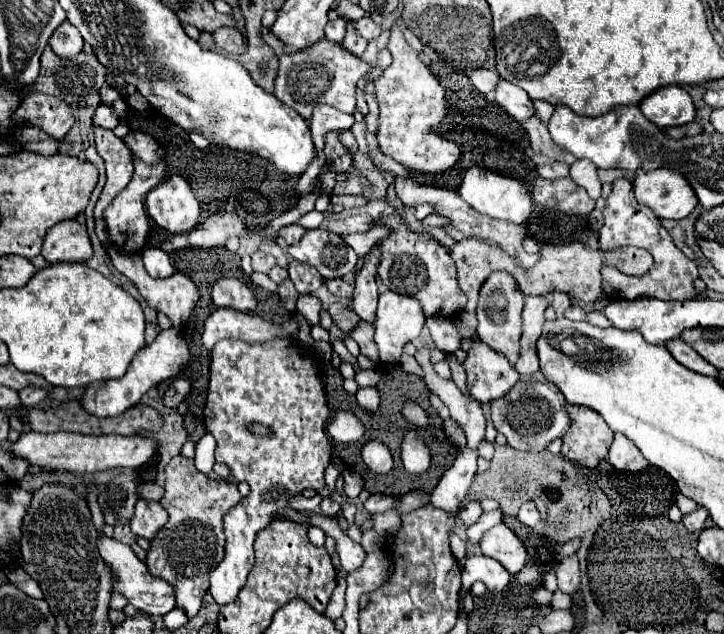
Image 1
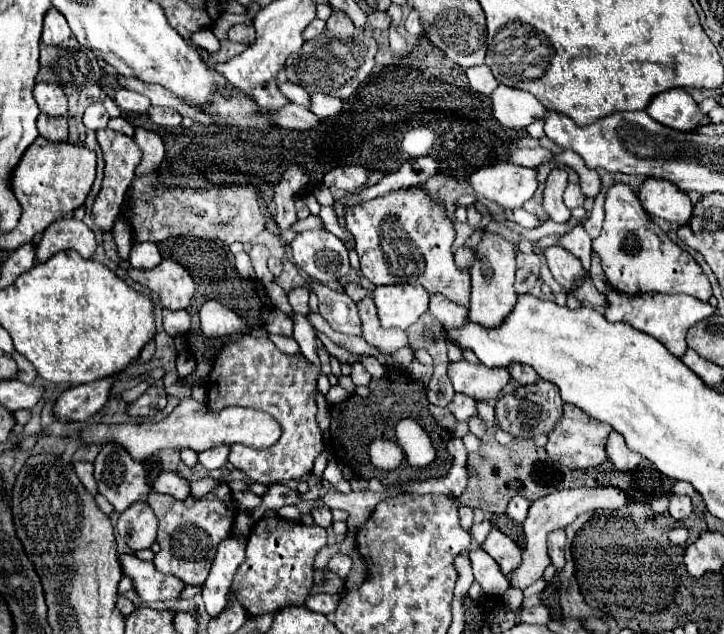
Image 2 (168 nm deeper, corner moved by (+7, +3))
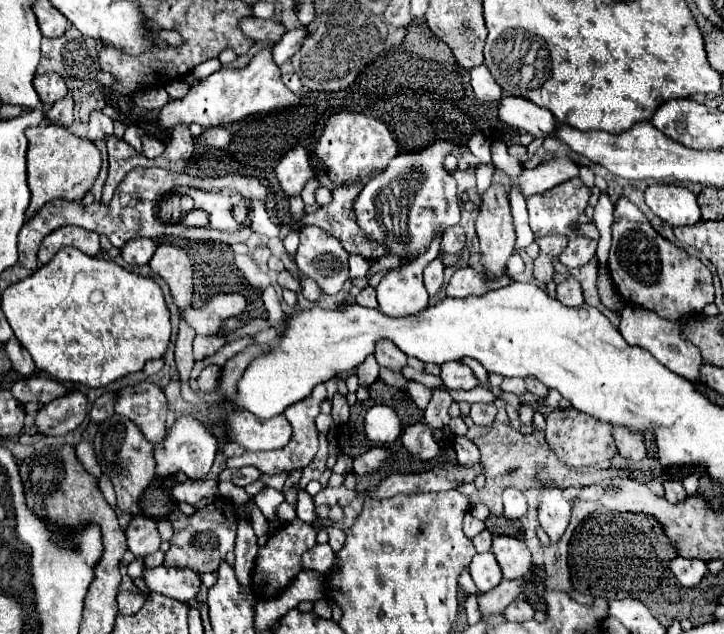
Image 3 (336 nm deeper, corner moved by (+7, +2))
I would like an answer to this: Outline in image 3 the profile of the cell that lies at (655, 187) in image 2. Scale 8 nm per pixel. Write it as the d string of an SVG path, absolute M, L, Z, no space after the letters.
M656 183L650 185L644 195L650 211L672 227L694 225L700 219L696 195L688 187L674 183Z

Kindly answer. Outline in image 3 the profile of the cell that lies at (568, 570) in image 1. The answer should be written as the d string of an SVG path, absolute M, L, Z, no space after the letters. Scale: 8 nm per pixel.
M556 487L542 489L538 519L552 543L558 543L562 539L562 533L566 531L570 521L570 509L572 503L570 499L566 499L566 495L560 489Z

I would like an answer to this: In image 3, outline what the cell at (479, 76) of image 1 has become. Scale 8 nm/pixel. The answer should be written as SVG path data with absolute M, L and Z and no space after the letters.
M478 65L470 69L470 85L480 101L498 101L502 95L500 85L494 81L486 65Z

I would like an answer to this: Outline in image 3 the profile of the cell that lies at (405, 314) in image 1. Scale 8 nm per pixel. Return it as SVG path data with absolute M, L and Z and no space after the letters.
M443 233L436 234L434 243L424 253L424 257L418 257L418 261L388 271L388 275L384 275L384 279L376 287L378 305L384 315L416 315L418 311L424 311L428 307L428 293L422 283L422 271L438 255L442 235Z

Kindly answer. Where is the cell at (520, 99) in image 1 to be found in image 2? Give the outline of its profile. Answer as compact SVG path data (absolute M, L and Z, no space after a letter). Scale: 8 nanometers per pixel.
M502 84L492 94L492 110L494 118L502 126L514 130L526 128L534 120L546 118L546 108L538 98L534 98L530 92Z

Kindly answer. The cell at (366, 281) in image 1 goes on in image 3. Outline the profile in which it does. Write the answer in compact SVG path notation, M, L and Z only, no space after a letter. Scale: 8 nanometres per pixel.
M380 339L378 341L378 351L374 353L376 361L380 363L380 367L388 367L392 371L398 371L406 365L406 355L402 355L402 351L398 351L398 347L394 347L394 343L390 343L390 339Z

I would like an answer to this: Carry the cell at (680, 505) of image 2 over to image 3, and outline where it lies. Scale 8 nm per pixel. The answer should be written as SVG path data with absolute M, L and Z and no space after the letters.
M664 481L664 491L666 491L666 499L670 503L678 503L678 501L688 497L680 481Z

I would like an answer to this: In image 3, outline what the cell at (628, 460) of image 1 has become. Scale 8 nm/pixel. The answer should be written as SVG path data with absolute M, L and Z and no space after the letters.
M614 427L612 435L614 435L616 449L622 457L632 459L632 461L644 459L646 447L644 447L644 441L642 441L640 433L630 433L626 427Z

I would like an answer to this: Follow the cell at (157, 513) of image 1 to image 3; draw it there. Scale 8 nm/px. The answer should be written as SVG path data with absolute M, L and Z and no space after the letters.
M134 515L124 533L128 539L128 549L134 553L134 557L146 557L156 553L160 547L160 535L152 517Z

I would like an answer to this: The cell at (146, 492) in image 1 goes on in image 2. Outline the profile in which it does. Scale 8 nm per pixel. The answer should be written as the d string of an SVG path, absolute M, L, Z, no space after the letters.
M162 472L158 476L158 480L154 482L154 490L162 492L162 494L170 494L178 500L184 500L190 494L190 484L176 472Z

